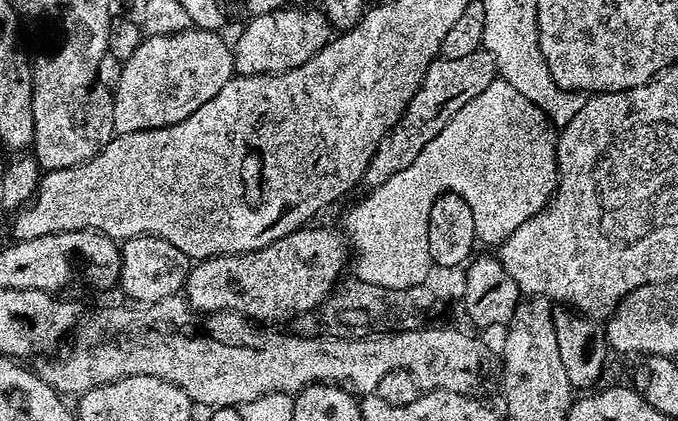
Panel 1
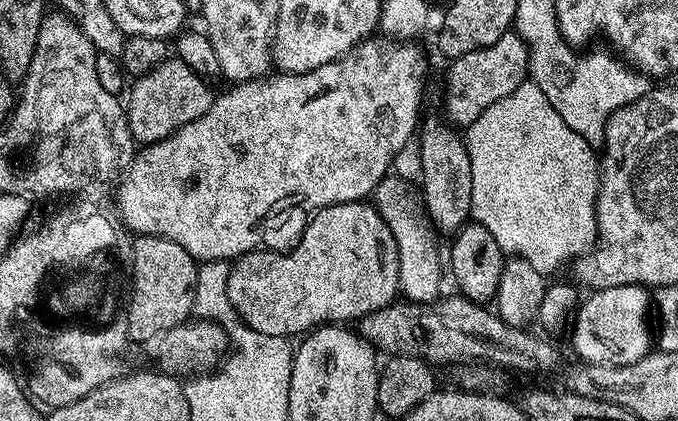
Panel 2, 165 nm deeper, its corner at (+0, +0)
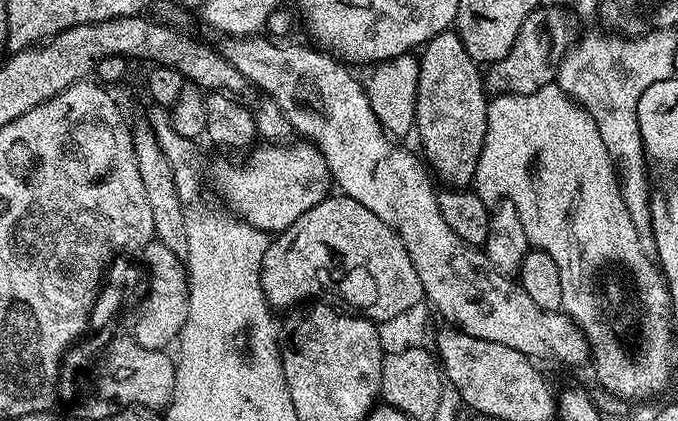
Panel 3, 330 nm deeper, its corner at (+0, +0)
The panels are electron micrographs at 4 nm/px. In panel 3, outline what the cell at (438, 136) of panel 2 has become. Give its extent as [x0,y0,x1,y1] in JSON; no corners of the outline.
[414,30,490,190]

